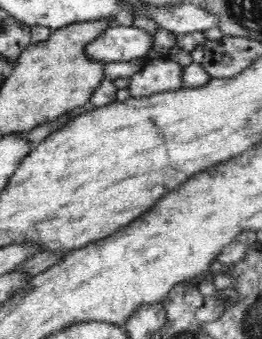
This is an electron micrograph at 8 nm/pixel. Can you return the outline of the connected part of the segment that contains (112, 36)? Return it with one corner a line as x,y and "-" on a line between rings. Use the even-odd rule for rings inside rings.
113,24
88,42
84,53
97,62
127,62
131,58
144,58
153,39
154,36
136,26

